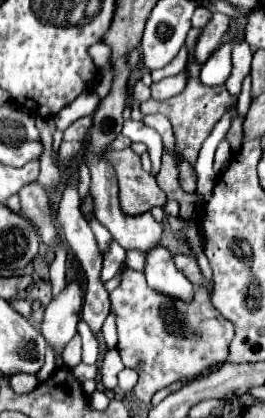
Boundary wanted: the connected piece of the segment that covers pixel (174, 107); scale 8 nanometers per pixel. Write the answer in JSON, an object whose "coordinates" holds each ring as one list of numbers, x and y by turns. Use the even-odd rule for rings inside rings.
{"coordinates":[[187,63,187,71,189,71,189,81,187,81,187,87,183,89,183,93,167,99,167,101,145,101,145,103,141,103,141,113,163,113,173,125,179,153,185,159,189,159,191,163,195,163,203,141,209,137,209,133,213,131,213,125,221,119,225,109,229,105,233,105,233,97,229,95,225,85,219,85,219,87,201,85,201,81,199,81,201,65]]}

